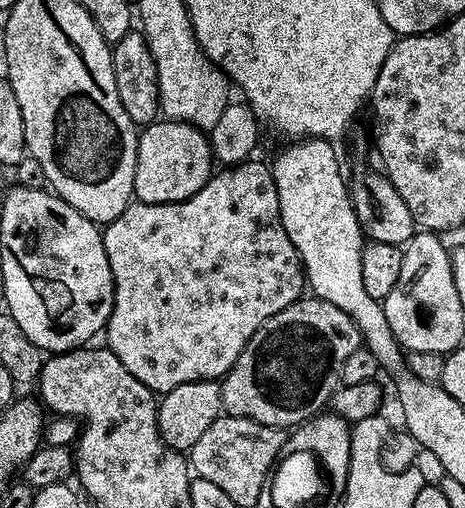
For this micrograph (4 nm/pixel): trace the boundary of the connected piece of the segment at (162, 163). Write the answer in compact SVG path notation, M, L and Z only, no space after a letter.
M157 119L139 130L132 188L136 201L151 205L185 201L208 182L213 172L214 158L205 130L186 122L167 119Z

